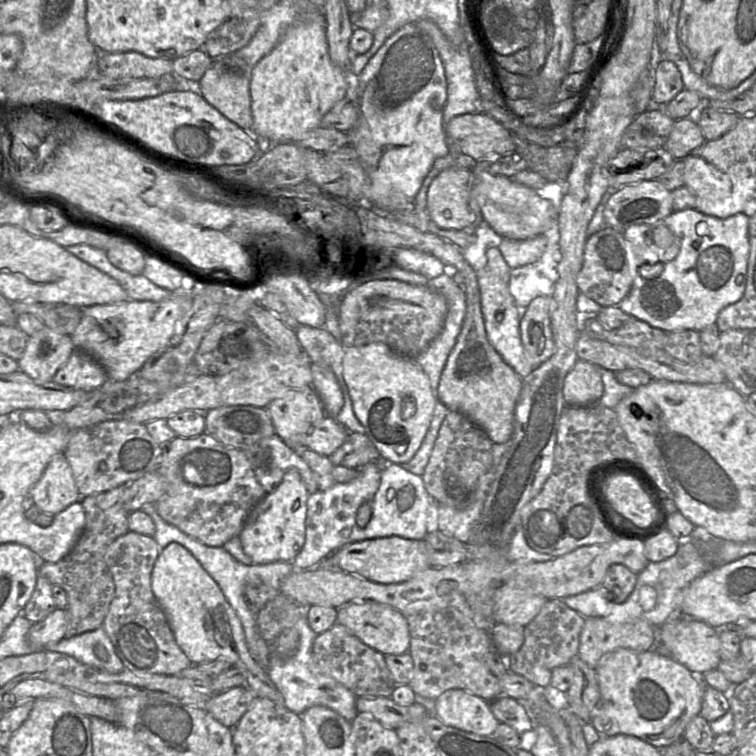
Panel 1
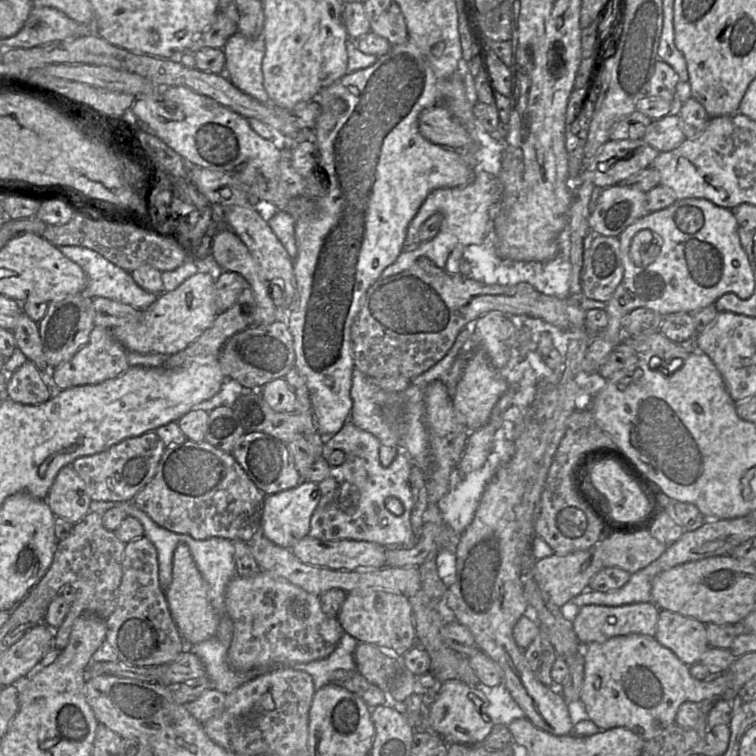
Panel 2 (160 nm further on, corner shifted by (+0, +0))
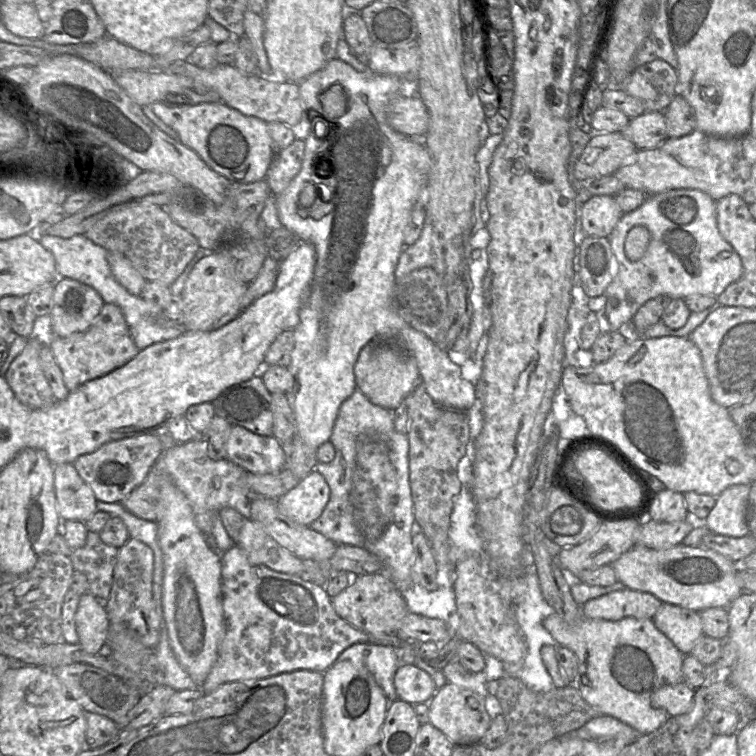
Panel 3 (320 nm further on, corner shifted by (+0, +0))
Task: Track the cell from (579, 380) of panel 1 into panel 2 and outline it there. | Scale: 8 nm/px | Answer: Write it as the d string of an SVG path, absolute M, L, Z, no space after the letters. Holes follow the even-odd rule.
M677 200L673 205L637 220L618 239L623 278L606 303L606 327L591 339L585 352L581 366L584 372L598 372L613 348L621 343L625 336L622 319L634 309L644 307L662 316L677 312L692 313L715 304L726 293L734 293L745 300L754 292L754 275L740 242L736 218L732 210L719 207L709 200ZM644 229L655 234L655 240L661 248L659 256L647 268L636 266L629 254L633 237Z

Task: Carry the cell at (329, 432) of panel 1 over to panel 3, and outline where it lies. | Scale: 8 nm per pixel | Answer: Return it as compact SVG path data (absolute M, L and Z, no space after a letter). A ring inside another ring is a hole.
M255 375L227 388L211 403L215 415L224 418L232 426L243 427L260 436L272 435L272 395L262 376Z

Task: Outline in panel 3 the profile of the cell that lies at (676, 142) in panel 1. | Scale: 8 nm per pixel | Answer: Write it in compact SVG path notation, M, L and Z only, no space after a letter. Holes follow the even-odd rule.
M645 112L630 119L629 124L621 133L638 150L654 149L669 138L663 112Z

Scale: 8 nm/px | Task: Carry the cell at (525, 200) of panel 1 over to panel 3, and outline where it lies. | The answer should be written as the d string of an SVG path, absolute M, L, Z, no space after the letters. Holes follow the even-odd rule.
M337 57L330 60L323 68L300 82L300 96L303 102L303 109L307 114L310 113L311 130L309 136L305 140L305 155L300 172L284 191L273 196L275 196L278 215L282 226L294 232L302 242L311 243L315 248L317 256L310 291L299 312L300 322L293 330L295 336L295 347L292 353L291 363L287 367L294 378L294 386L292 390L287 393L287 396L296 420L297 432L309 446L315 449L318 449L321 445L329 441L341 404L351 396L356 389L358 389L354 374L354 366L361 350L373 340L394 341L400 347L404 348L408 354L412 355L417 362L420 379L426 391L439 405L460 410L468 410L472 407L476 398L475 386L462 376L460 366L450 360L448 352L444 348L436 345L423 332L411 327L404 319L392 310L390 305L390 296L397 282L394 272L399 257L405 248L405 231L412 209L417 202L421 202L421 193L428 185L432 165L429 151L425 145L416 142L411 137L395 131L388 122L388 114L391 109L391 104L394 103L394 99L401 96L404 88L405 80L399 76L360 73ZM333 85L340 85L348 96L347 111L342 117L337 119L328 117L321 103L322 95Z

